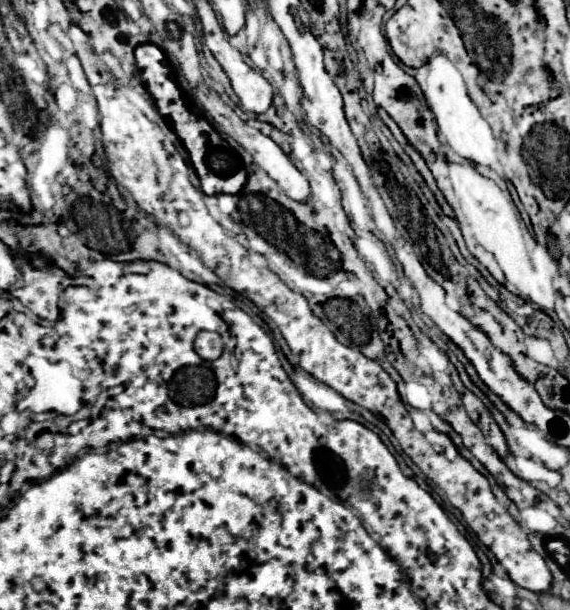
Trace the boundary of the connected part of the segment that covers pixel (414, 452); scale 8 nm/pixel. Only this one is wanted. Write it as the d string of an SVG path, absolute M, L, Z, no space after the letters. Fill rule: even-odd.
M79 26L69 28L69 38L75 44L77 58L83 64L83 70L99 104L103 148L109 160L111 176L115 172L115 182L131 192L141 210L155 216L159 224L171 228L183 244L191 246L201 256L201 260L223 280L225 286L249 298L265 316L269 316L281 330L291 352L299 356L299 364L305 372L331 386L347 400L367 408L369 412L385 420L403 452L413 460L413 464L419 466L419 470L427 478L431 478L445 492L451 506L455 506L463 514L469 528L495 554L499 564L505 568L505 572L517 586L533 592L547 592L551 586L551 572L547 564L533 550L525 532L511 518L507 508L503 508L495 500L487 478L481 476L463 456L459 456L457 448L445 434L435 430L423 434L415 430L397 394L395 382L379 366L377 360L363 356L355 346L339 344L335 336L329 334L327 326L317 316L313 316L305 296L293 292L269 268L257 268L251 264L251 260L247 258L249 252L235 238L227 236L221 224L209 216L203 202L203 194L199 194L189 182L189 168L173 146L172 141L178 137L174 137L173 129L159 113L151 95L143 87L119 84L113 72L99 62L97 54L89 46L89 36Z

